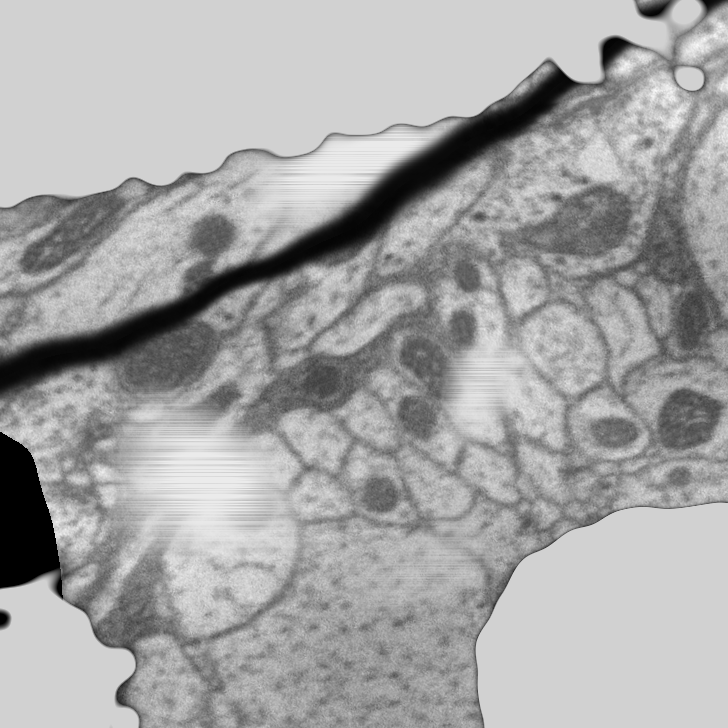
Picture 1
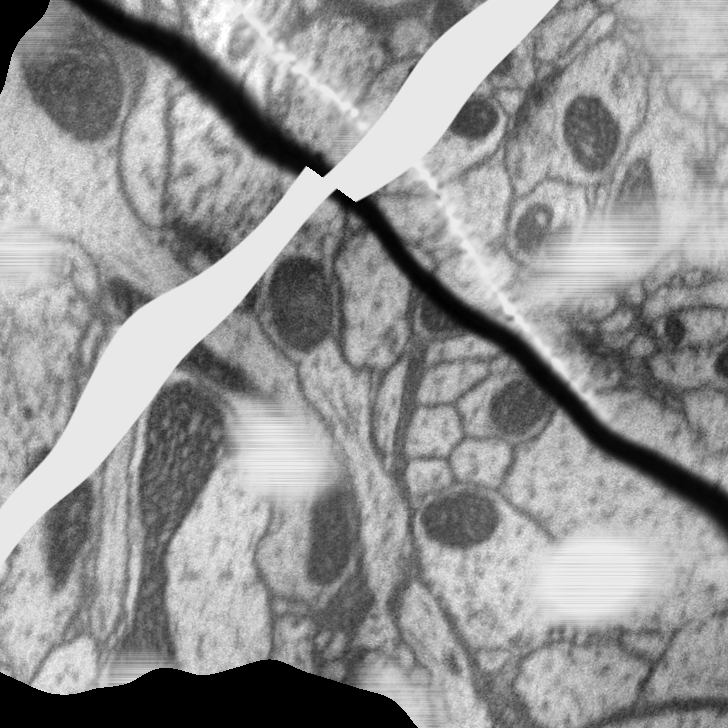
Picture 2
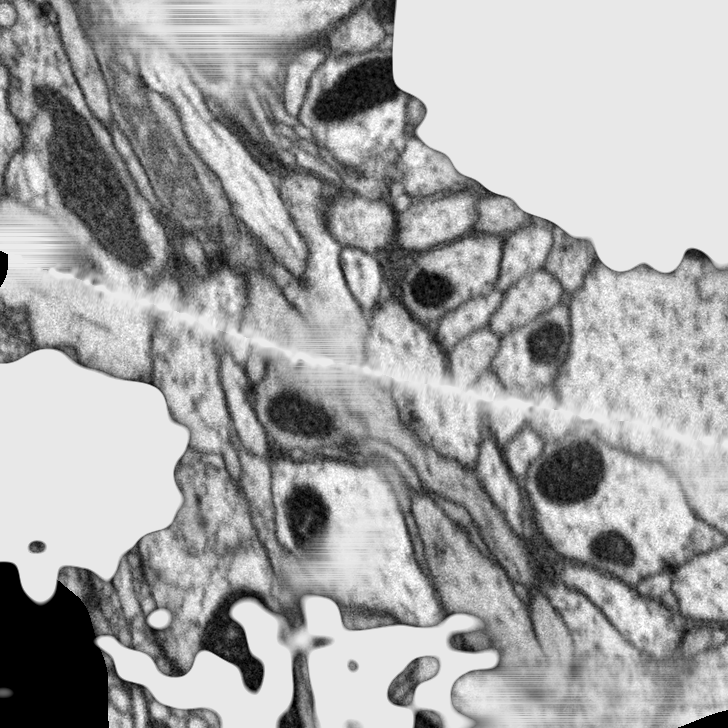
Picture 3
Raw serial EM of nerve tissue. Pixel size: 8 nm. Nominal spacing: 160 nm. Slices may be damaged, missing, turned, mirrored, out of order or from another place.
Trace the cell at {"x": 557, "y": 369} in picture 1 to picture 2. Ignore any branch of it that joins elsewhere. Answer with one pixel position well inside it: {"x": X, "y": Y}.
{"x": 476, "y": 206}

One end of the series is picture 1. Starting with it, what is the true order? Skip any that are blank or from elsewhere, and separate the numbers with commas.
1, 2, 3

